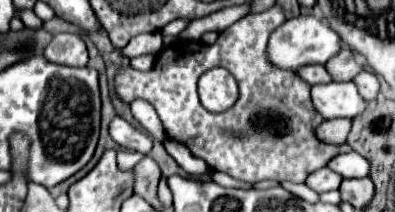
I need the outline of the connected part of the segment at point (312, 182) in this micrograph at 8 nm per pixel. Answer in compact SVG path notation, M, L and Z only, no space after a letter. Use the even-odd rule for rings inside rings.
M323 167L315 173L311 173L305 183L317 193L325 193L325 191L331 191L331 189L339 189L341 181L343 181L343 177L339 173L331 171L329 167Z

